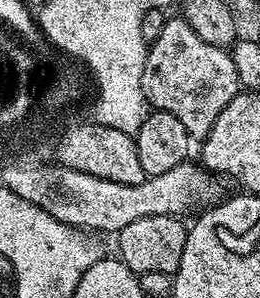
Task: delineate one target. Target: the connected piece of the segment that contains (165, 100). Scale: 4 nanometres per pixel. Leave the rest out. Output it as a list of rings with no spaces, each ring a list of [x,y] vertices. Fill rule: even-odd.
[[[167,17],[164,28],[160,28],[160,36],[156,36],[156,40],[149,43],[146,50],[142,91],[147,103],[153,109],[172,112],[172,116],[184,124],[191,139],[205,140],[220,112],[224,112],[239,90],[233,57],[223,47],[200,40],[185,18]]]

